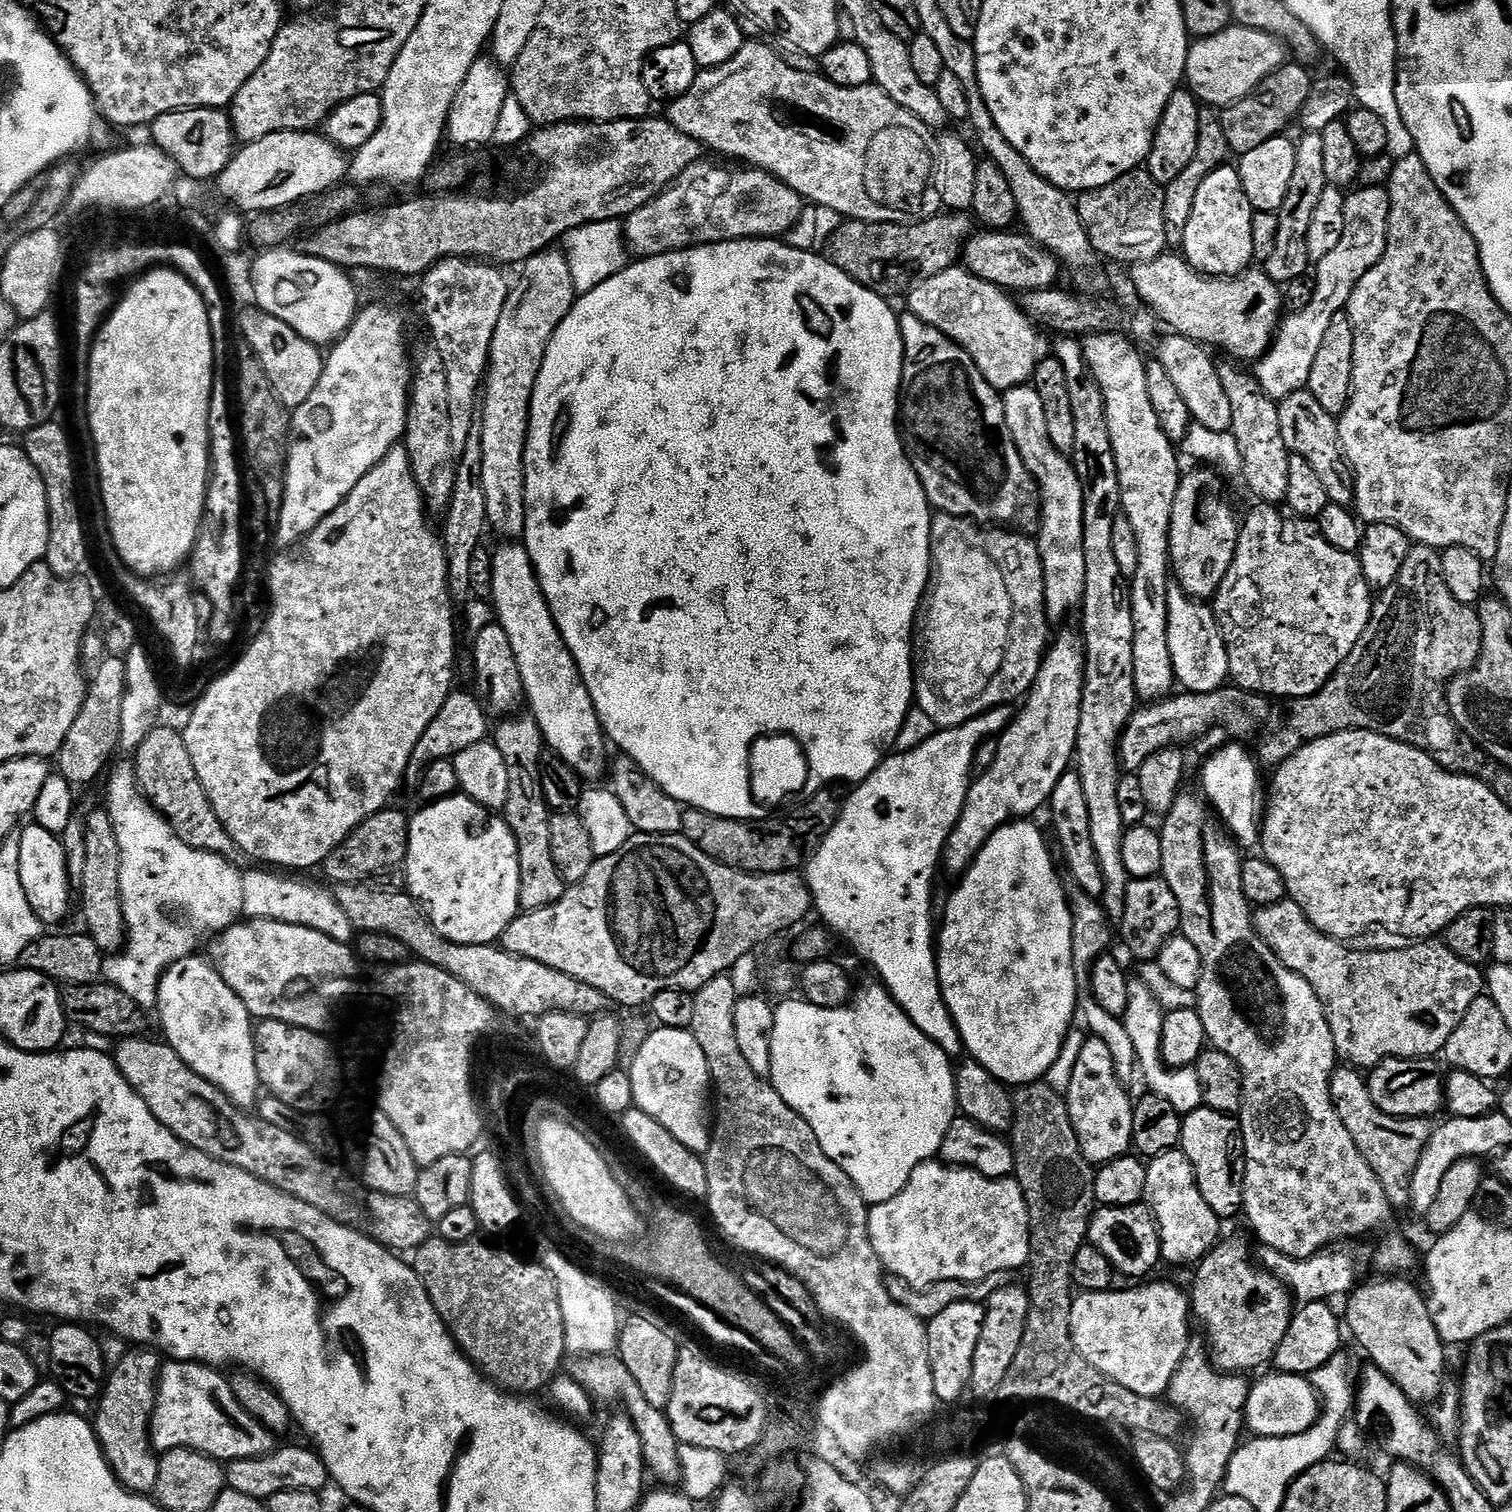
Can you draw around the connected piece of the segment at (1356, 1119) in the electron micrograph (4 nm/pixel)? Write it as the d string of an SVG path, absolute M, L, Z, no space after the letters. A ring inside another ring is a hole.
M1337 1067L1332 1074L1330 1090L1338 1118L1342 1118L1346 1130L1350 1130L1350 1138L1354 1138L1358 1150L1382 1182L1389 1201L1407 1201L1412 1175L1418 1166L1418 1158L1422 1158L1422 1150L1426 1150L1430 1142L1433 1125L1424 1118L1391 1116L1378 1110L1378 1106L1370 1098L1367 1079L1355 1067Z

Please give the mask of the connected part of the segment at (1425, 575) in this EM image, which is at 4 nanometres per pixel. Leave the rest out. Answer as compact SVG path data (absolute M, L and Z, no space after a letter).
M1416 544L1402 562L1398 578L1375 597L1372 621L1335 676L1321 692L1293 699L1288 721L1259 737L1259 763L1265 769L1275 769L1304 744L1350 729L1368 729L1405 742L1415 739L1414 732L1423 732L1430 736L1435 751L1444 749L1454 740L1450 735L1454 725L1448 712L1448 682L1472 669L1481 650L1479 611L1450 594L1442 578L1440 552Z

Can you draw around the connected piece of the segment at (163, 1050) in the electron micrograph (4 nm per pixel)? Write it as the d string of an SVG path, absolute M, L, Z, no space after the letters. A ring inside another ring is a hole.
M124 1038L114 1051L115 1062L126 1082L150 1106L154 1118L182 1143L238 1166L238 1170L252 1172L260 1180L314 1205L339 1224L354 1228L397 1253L404 1254L407 1248L415 1250L433 1235L433 1225L415 1199L387 1196L366 1187L355 1175L347 1176L338 1165L323 1160L321 1153L295 1131L271 1125L259 1115L237 1108L226 1093L194 1074L167 1042L142 1039L146 1038Z

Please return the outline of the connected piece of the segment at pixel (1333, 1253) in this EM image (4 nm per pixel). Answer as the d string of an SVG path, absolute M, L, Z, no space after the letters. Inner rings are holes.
M1344 1242L1339 1246L1329 1246L1323 1252L1316 1252L1310 1258L1301 1260L1284 1256L1273 1248L1261 1247L1258 1260L1267 1271L1280 1277L1281 1282L1301 1305L1332 1302L1335 1301L1335 1296L1347 1297L1352 1289L1357 1287L1358 1281L1361 1279L1361 1277L1359 1278L1360 1271L1364 1268L1364 1259L1367 1256L1369 1259L1370 1252L1364 1248L1355 1248L1352 1244L1355 1243Z

